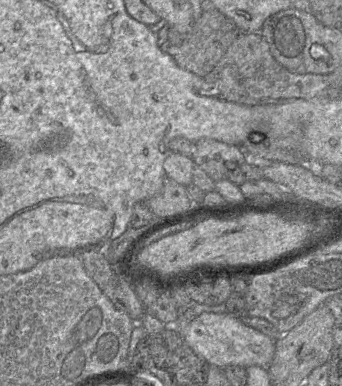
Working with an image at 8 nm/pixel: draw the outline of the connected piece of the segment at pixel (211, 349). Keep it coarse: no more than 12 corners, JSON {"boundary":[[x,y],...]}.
{"boundary":[[229,313],[178,329],[210,366],[268,368],[276,342]]}

